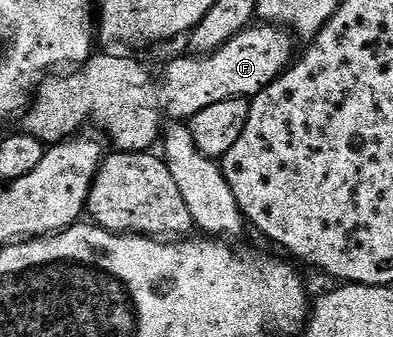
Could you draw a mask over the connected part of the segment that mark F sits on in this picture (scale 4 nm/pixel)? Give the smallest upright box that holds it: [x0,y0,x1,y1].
[165,25,295,121]

